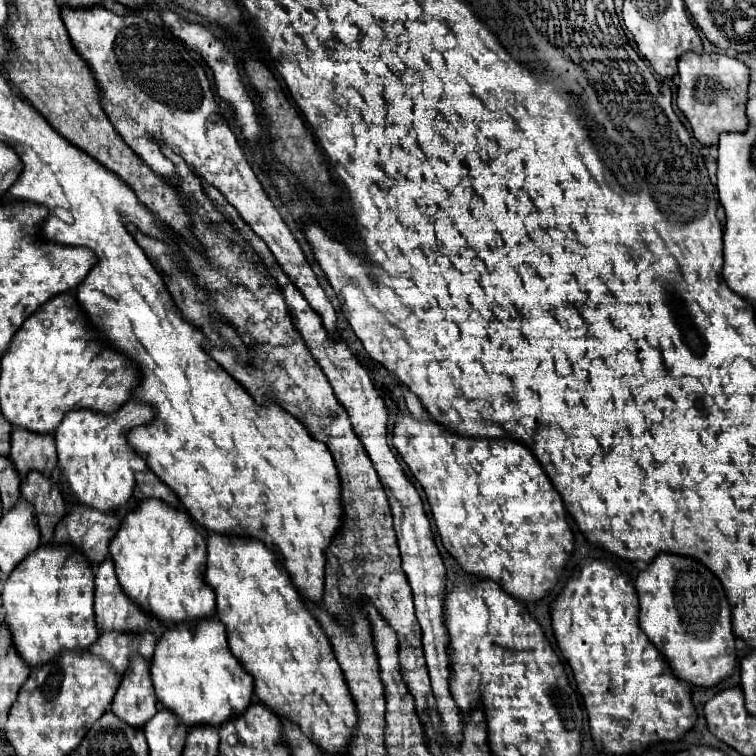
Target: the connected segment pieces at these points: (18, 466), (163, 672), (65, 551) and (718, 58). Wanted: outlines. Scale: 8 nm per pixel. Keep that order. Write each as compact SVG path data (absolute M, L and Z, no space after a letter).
M20 427L12 429L10 461L18 475L24 479L30 471L50 477L56 467L56 447L52 435L38 435Z
M220 621L194 623L194 627L168 629L154 651L150 675L156 701L162 709L170 709L188 727L220 727L232 717L240 717L252 699L252 677L230 653L226 631Z
M40 545L18 563L4 583L2 611L18 655L32 669L52 663L66 651L88 651L100 637L94 623L94 573L70 547Z
M688 51L678 59L678 75L678 109L688 119L694 137L702 145L716 145L722 131L746 131L746 95L750 79L746 63L724 53Z

